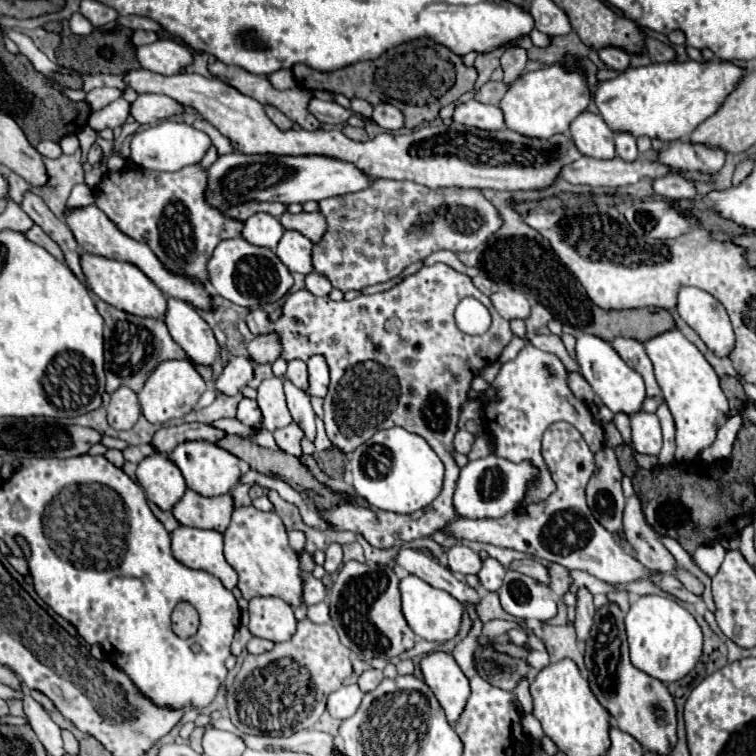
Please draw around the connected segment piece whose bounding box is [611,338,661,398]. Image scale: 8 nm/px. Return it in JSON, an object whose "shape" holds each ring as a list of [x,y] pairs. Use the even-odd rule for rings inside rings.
{"shape":[[[615,338],[615,340],[611,342],[611,346],[617,350],[617,354],[619,354],[635,372],[639,372],[639,374],[643,376],[645,386],[647,386],[647,398],[659,396],[661,390],[659,390],[659,384],[657,384],[657,380],[655,380],[651,360],[647,358],[643,344],[637,342],[637,340],[631,340],[631,338]]]}

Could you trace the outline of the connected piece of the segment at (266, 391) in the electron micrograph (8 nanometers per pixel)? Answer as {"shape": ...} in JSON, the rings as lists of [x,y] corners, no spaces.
{"shape":[[[269,378],[263,380],[257,388],[257,404],[261,408],[263,420],[261,426],[267,430],[275,430],[281,426],[287,426],[293,422],[289,408],[285,404],[285,394],[283,394],[283,382],[281,378]]]}

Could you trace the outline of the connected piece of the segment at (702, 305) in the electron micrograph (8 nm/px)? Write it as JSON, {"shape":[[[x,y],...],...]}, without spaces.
{"shape":[[[683,286],[677,296],[677,314],[717,356],[729,356],[735,344],[735,334],[727,310],[719,300],[701,288]]]}

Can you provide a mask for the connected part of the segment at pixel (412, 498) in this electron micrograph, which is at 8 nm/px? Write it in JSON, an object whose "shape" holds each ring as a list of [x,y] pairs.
{"shape":[[[395,426],[373,434],[365,444],[349,454],[349,458],[355,492],[375,508],[411,514],[427,508],[427,504],[431,504],[441,492],[443,462],[425,438],[411,434],[405,428]]]}

